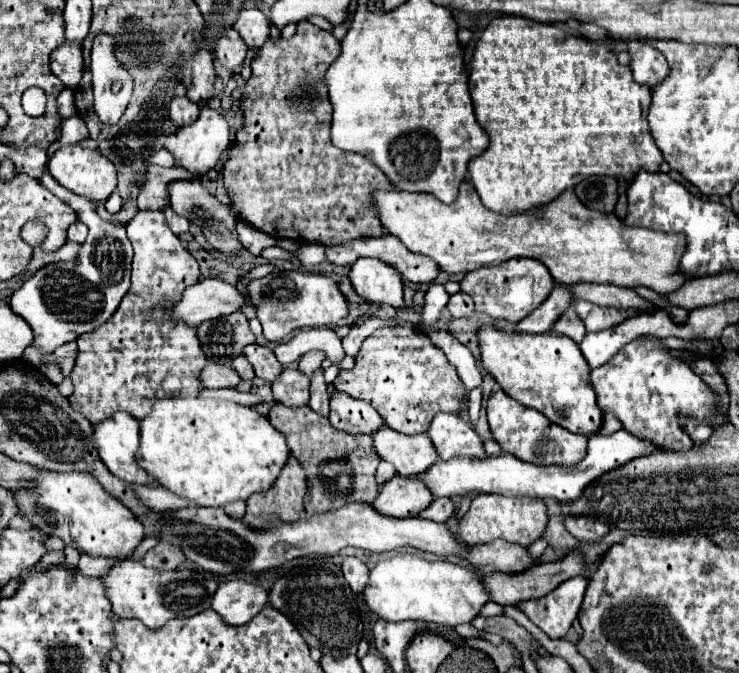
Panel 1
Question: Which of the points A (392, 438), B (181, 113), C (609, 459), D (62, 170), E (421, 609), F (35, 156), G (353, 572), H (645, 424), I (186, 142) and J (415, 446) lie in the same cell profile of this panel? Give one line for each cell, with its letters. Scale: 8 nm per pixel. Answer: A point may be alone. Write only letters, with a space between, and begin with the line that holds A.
A J
B
C
D
E
F
G
H
I

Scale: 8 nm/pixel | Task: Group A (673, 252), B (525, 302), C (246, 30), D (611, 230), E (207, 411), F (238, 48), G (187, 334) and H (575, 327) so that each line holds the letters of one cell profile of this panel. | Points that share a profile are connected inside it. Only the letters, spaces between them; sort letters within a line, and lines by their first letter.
A D
B
C
E
F
G
H

